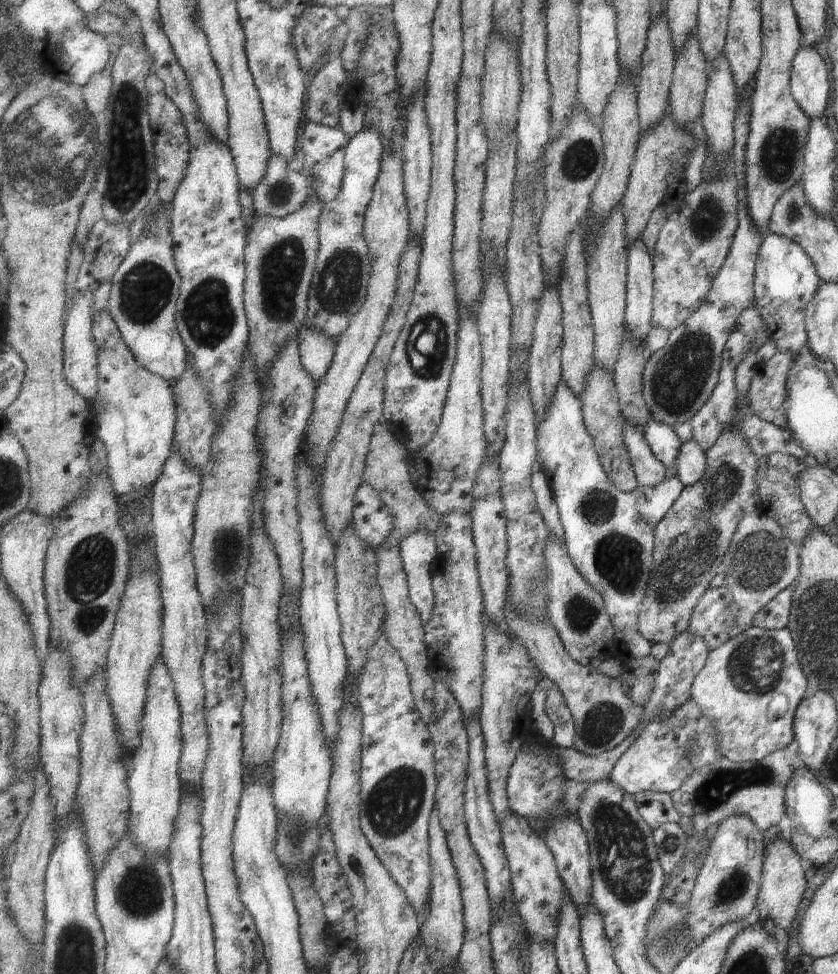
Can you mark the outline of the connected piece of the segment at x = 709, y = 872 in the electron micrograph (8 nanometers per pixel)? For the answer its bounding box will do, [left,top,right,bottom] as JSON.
[684,815,763,951]

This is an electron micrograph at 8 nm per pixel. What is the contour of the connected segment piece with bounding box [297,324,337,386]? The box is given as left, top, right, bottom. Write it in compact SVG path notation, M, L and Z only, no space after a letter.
M311 324L301 330L297 342L303 365L310 372L318 386L334 363L337 342L327 339Z

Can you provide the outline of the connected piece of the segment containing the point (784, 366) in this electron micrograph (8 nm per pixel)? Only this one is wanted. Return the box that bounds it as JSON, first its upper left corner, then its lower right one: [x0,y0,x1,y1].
[745,351,794,428]

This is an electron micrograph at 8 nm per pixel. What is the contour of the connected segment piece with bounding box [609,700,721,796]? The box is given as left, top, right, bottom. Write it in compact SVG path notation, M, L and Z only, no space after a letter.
M689 700L683 707L664 722L650 723L644 734L619 760L618 766L610 775L623 790L634 796L644 791L653 793L675 793L690 778L693 770L713 763L721 756L715 747L714 727L702 716L698 707Z

